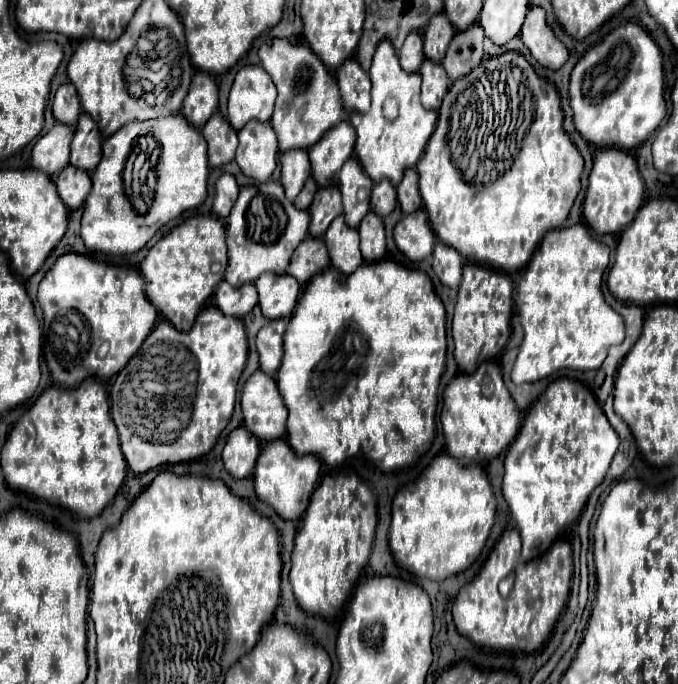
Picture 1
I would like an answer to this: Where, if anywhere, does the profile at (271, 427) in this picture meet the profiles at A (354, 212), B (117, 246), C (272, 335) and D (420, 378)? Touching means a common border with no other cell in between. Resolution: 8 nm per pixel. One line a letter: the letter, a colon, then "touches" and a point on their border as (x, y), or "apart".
A: apart
B: apart
C: touches (266, 372)
D: touches (283, 405)

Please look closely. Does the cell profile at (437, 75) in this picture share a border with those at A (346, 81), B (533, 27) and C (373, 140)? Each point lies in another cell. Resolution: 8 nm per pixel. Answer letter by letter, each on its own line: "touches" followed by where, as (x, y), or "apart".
A: apart
B: apart
C: touches (420, 95)

